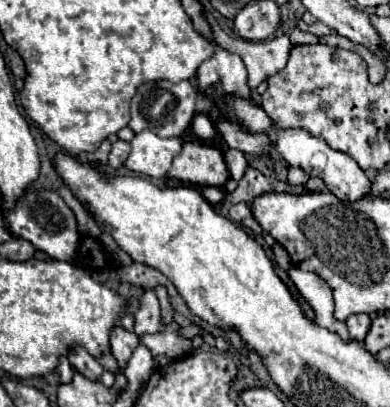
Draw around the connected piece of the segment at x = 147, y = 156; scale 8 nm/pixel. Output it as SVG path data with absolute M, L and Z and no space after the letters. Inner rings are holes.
M142 130L140 134L136 134L130 146L132 152L126 160L126 168L152 178L166 176L172 158L182 150L180 138L160 138L150 130Z

